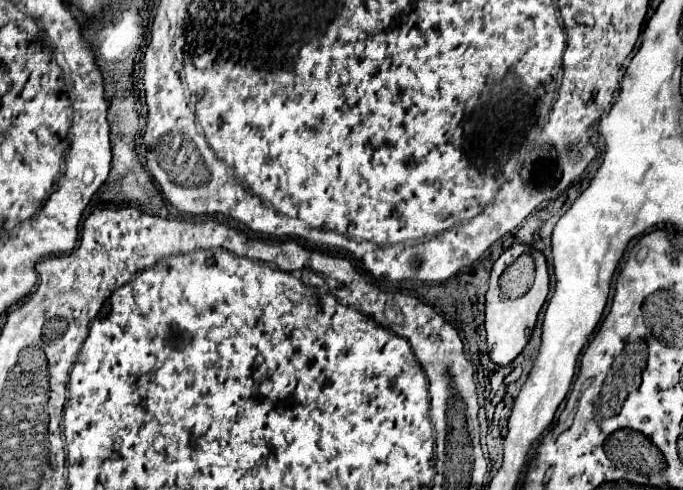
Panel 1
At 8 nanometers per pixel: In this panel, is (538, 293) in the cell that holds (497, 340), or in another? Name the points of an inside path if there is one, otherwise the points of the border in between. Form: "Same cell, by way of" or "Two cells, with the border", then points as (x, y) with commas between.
Same cell, by way of (514, 315)

